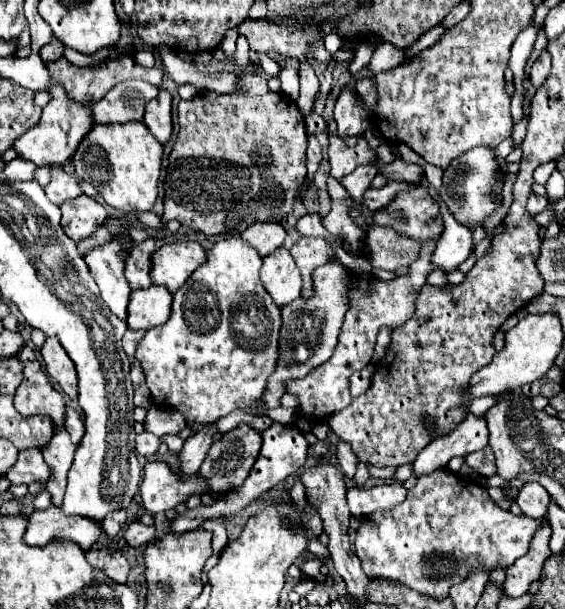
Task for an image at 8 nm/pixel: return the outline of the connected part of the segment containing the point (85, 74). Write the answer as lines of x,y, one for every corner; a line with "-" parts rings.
123,55
123,57
117,57
117,59
103,61
99,65
87,65
87,67
73,65
65,57
59,57
57,61
47,61
45,65
47,65
49,73
51,73
51,79
63,79
63,87
65,87
67,95
75,103
81,103
81,105
89,105
89,103
99,101
111,87
115,87
117,83
121,83
125,79
141,79
141,81
147,81
147,83
153,83
153,85
159,85
161,79
163,79
161,69
157,69
157,67
145,69
143,65
137,63
137,59
133,55

